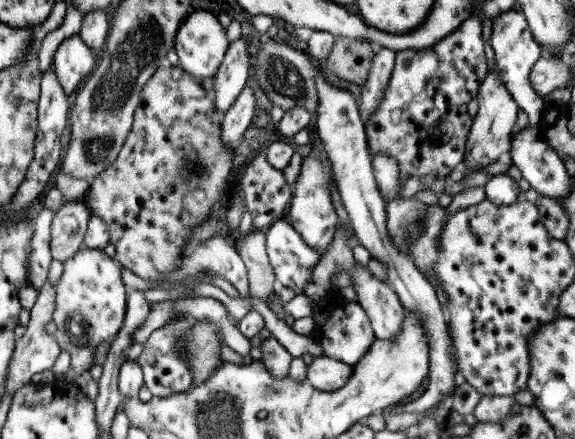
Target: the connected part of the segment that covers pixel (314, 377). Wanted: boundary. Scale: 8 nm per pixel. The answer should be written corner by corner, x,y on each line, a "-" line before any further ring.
321,355
311,358
303,377
315,390
334,391
344,385
351,371
352,366

